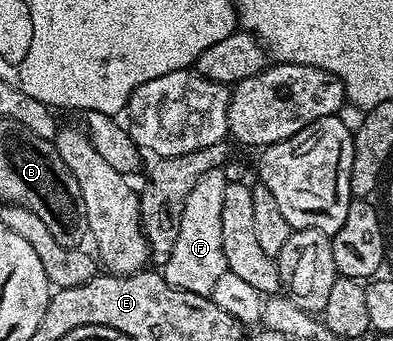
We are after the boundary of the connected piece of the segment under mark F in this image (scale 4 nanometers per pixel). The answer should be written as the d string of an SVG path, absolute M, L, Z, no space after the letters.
M211 165L196 181L196 185L192 185L192 193L188 193L188 201L184 201L184 213L180 213L180 233L176 237L176 246L172 248L172 257L168 257L168 261L164 264L164 274L168 285L179 287L188 293L209 295L211 289L216 285L216 281L220 281L222 274L227 271L220 222L226 184L227 179L223 168Z

